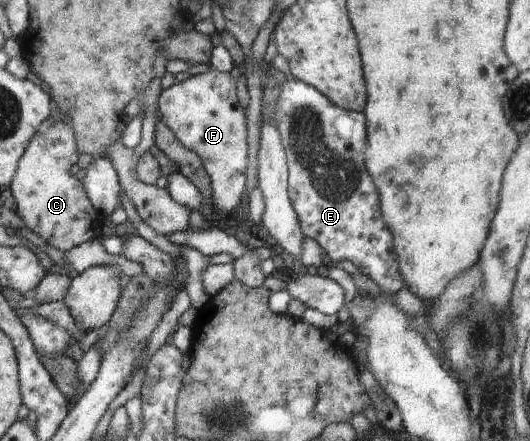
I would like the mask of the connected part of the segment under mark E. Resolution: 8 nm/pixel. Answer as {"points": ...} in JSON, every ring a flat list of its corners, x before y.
{"points":[[288,80,279,86,279,98,275,108,273,122,279,128,284,151,288,164,288,197,301,232,313,240,317,240,326,257,323,265,347,260,363,274,371,278,381,291,389,296,396,295,406,286,400,274,400,262,396,256,395,241,388,225,385,224,380,206,380,190,373,184,365,164,365,151,367,151,367,124,365,116,357,111,342,109,340,105,333,104,324,93,319,92,312,85,302,80]]}

